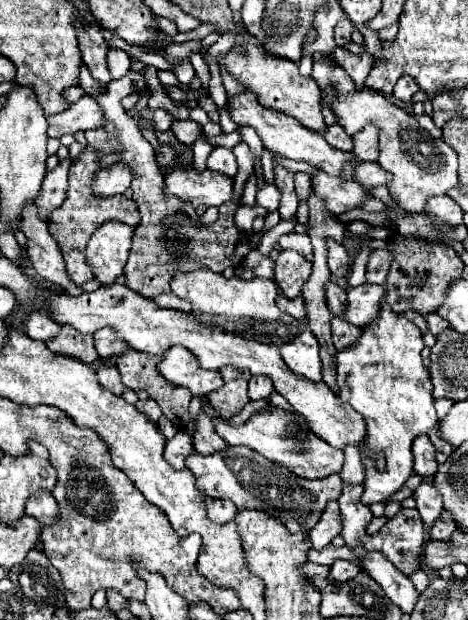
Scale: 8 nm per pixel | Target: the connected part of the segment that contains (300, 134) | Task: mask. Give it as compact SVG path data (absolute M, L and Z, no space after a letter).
M245 90L245 92L237 94L235 98L227 98L227 108L229 108L231 120L237 126L251 126L263 140L263 146L283 158L309 162L311 166L321 168L329 176L339 176L343 164L351 160L351 152L339 152L335 148L331 148L319 132L311 132L309 128L303 128L303 124L299 124L299 120L295 120L291 116L283 116L283 112L275 112L273 108L259 104L255 92L251 92L251 90Z

